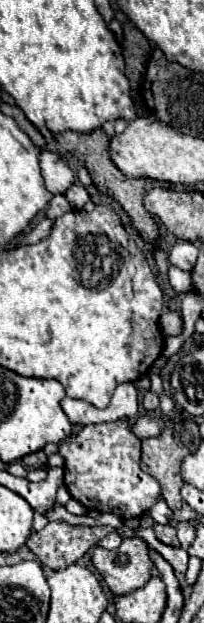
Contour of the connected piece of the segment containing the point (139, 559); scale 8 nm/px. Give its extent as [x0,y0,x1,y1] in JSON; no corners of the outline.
[92,537,152,597]

